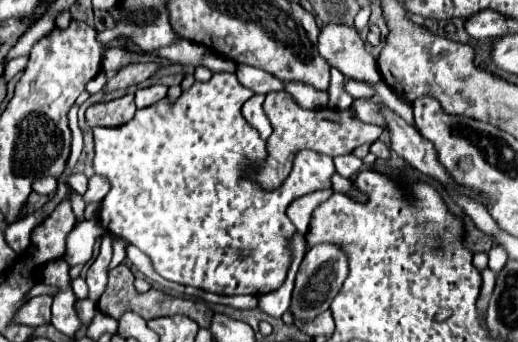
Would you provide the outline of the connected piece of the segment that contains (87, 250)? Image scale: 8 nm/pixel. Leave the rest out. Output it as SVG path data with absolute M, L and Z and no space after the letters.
M84 220L82 224L78 224L66 240L66 254L64 260L70 266L76 264L84 264L92 258L94 252L94 242L104 234L106 230L100 226L100 222L96 220Z

